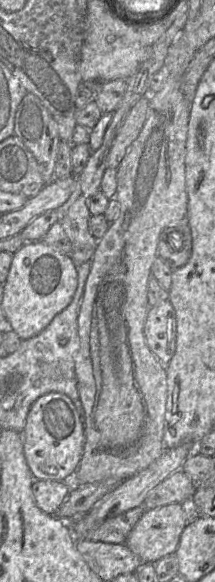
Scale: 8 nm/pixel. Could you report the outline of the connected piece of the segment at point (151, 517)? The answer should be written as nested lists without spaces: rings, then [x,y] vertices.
[[[172,503],[145,510],[124,545],[143,563],[155,564],[163,557],[175,553],[186,526],[181,504]]]

